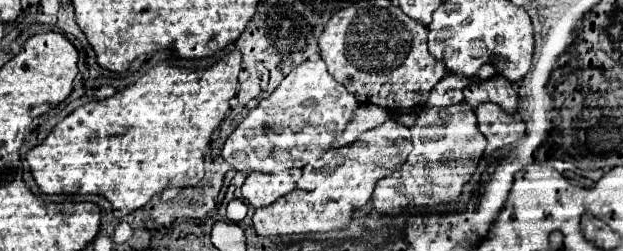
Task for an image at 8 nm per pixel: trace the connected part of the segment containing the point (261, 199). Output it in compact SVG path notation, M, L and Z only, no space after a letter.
M251 171L241 187L241 193L249 205L267 207L293 189L295 189L295 177L291 171L279 171L279 173Z

